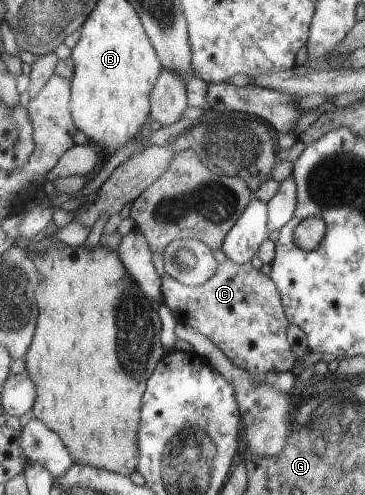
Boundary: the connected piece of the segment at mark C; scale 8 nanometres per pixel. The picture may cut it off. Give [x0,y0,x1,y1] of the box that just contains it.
[161,259,294,373]

